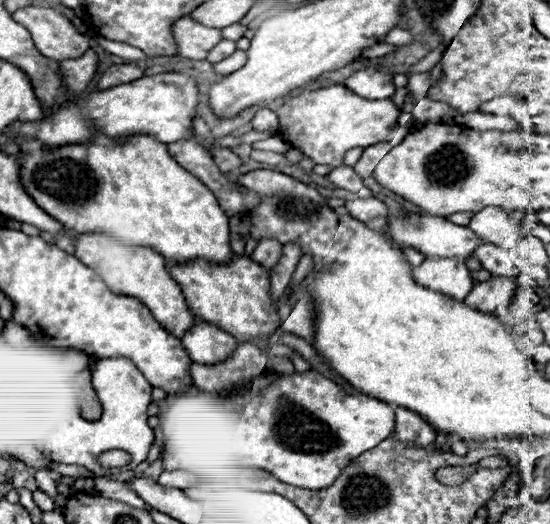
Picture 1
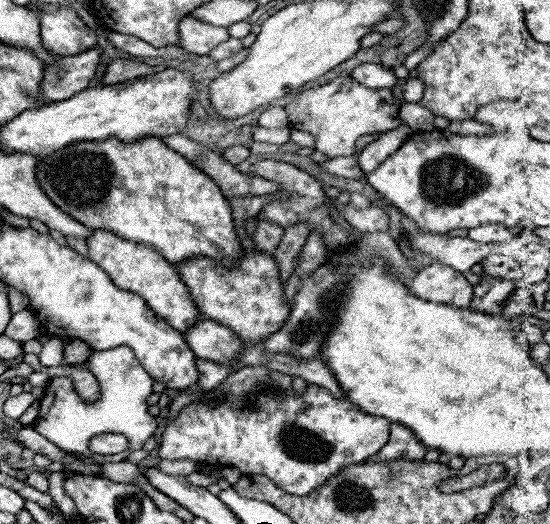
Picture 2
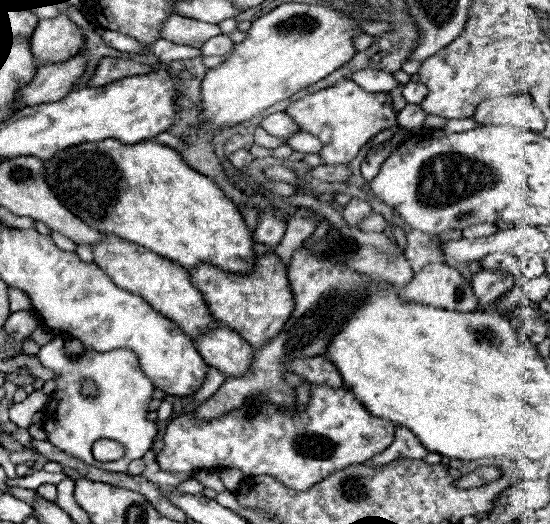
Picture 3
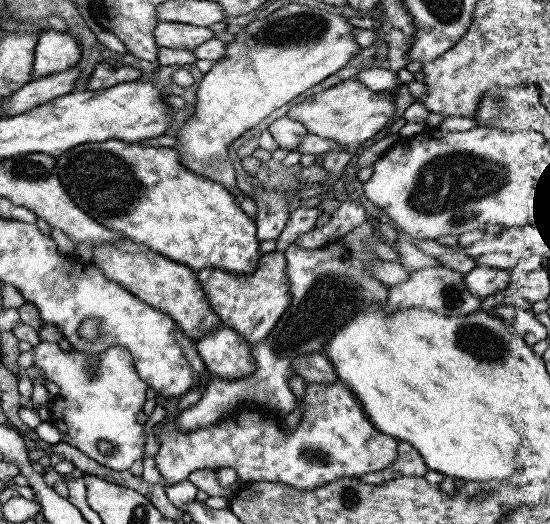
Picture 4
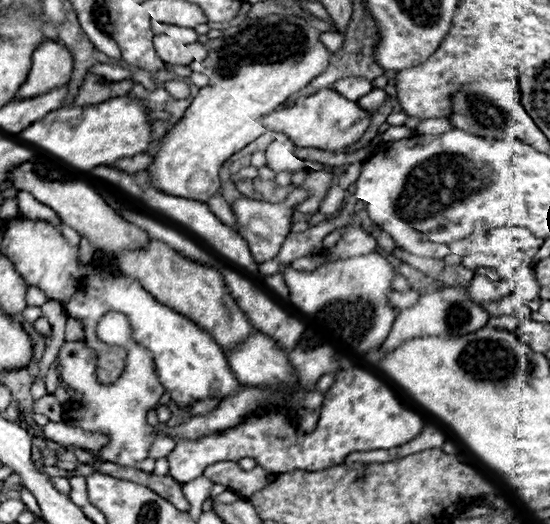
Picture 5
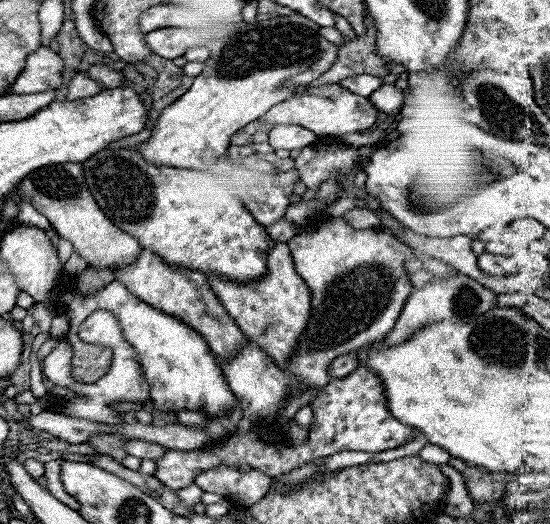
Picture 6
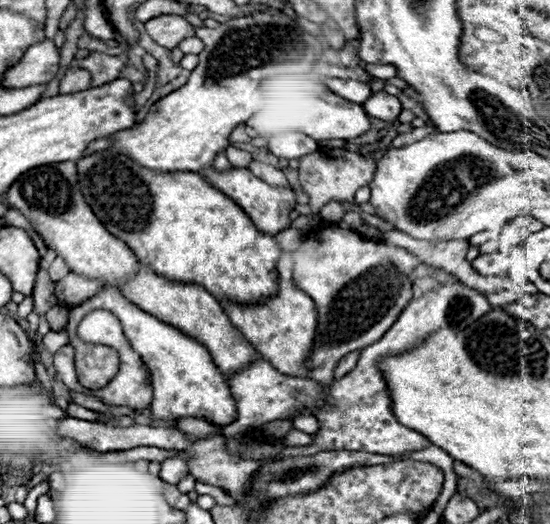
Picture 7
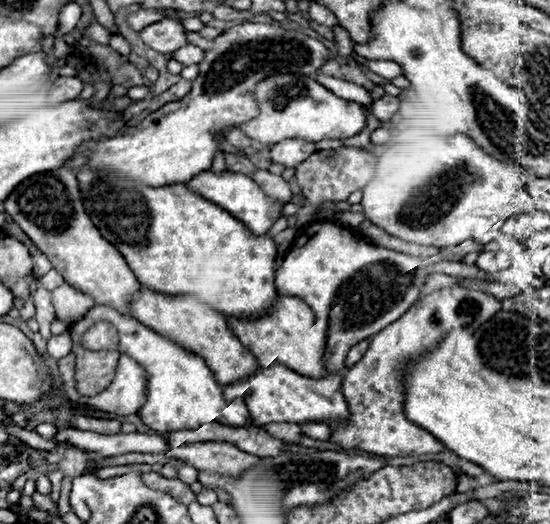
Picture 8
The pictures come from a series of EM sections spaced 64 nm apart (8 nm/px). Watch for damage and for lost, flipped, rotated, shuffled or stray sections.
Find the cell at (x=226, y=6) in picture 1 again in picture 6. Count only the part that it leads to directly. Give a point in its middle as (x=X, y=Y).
(x=166, y=15)

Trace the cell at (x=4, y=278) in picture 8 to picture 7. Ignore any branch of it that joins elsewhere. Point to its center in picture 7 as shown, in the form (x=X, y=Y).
(x=12, y=249)

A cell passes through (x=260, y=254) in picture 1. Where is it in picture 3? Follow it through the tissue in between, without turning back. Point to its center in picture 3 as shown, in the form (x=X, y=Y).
(x=271, y=230)

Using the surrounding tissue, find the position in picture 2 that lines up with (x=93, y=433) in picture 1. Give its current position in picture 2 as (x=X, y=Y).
(x=93, y=419)

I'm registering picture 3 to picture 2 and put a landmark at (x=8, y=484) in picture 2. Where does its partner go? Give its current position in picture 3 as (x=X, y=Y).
(x=17, y=494)

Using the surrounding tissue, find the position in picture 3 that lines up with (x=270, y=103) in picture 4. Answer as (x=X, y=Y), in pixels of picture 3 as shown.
(x=268, y=101)

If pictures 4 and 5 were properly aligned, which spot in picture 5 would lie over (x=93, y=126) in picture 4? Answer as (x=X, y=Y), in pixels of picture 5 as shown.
(x=84, y=149)

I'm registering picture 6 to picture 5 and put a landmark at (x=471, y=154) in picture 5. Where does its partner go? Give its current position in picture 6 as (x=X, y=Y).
(x=486, y=148)

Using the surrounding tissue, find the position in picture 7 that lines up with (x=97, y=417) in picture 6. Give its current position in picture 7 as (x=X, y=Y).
(x=109, y=424)

